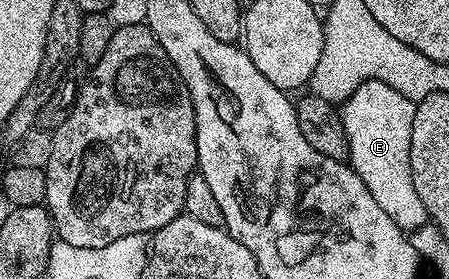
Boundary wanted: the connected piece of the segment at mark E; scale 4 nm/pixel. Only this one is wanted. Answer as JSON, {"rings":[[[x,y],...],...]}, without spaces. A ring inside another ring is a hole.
{"rings":[[[384,87],[356,89],[340,106],[343,131],[347,131],[349,144],[348,164],[352,165],[359,179],[367,183],[367,191],[371,191],[375,203],[391,215],[391,223],[406,231],[423,227],[429,221],[427,207],[423,207],[423,199],[419,199],[419,191],[415,191],[409,162],[411,127],[415,123],[416,110],[411,99]]]}

